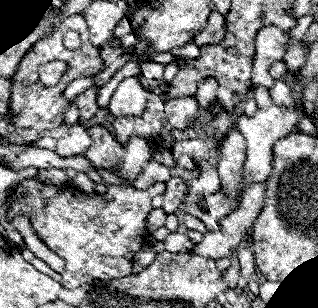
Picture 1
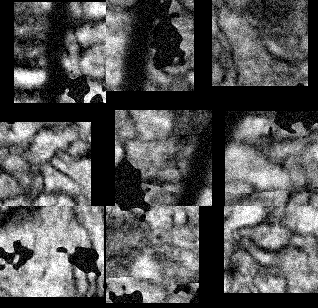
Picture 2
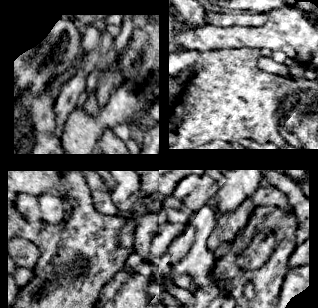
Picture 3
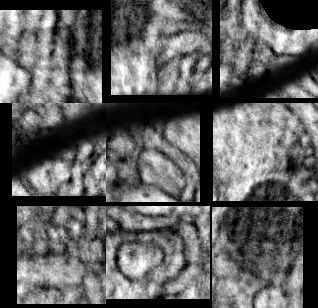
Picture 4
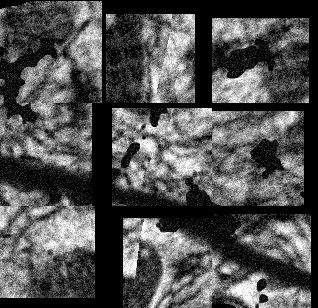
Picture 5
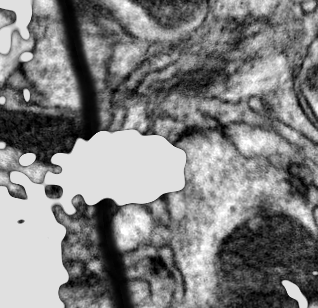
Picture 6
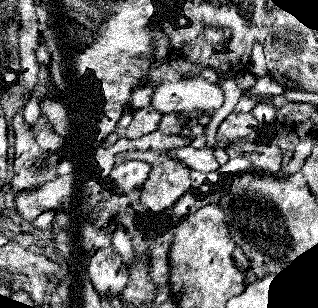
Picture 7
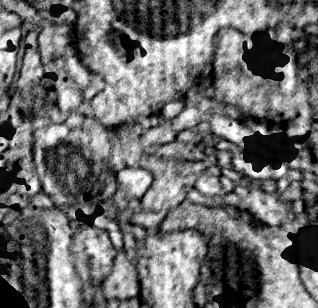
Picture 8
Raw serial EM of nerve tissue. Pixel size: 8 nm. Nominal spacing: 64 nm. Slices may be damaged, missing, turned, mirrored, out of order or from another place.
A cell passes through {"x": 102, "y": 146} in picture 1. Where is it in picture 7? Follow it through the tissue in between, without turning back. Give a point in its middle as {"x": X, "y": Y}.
{"x": 143, "y": 121}

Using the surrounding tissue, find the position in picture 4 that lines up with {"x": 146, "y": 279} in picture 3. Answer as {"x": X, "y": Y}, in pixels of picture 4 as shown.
{"x": 80, "y": 172}

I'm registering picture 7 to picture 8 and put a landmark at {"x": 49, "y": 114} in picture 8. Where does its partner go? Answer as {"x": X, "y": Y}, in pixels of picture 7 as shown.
{"x": 58, "y": 173}

